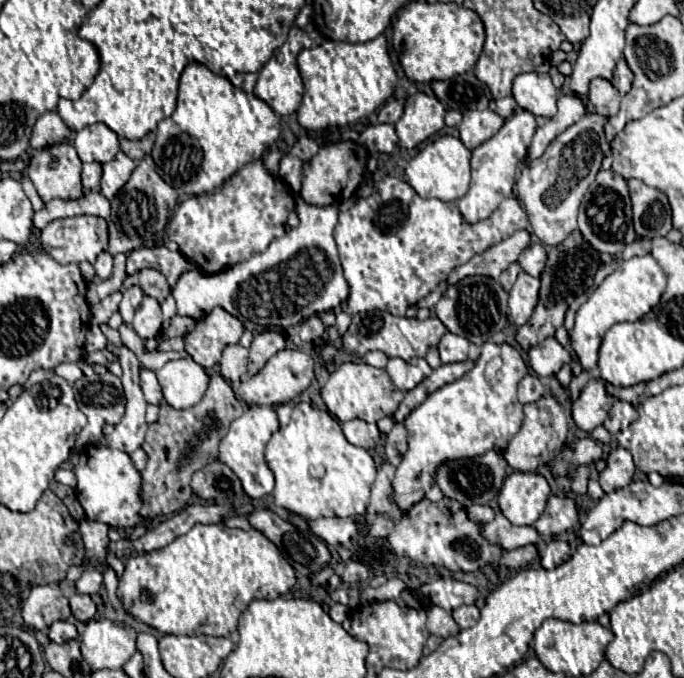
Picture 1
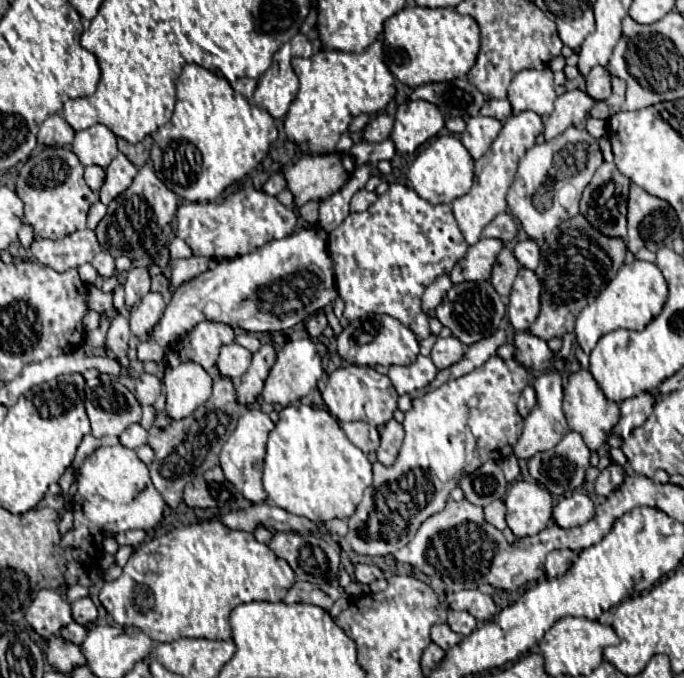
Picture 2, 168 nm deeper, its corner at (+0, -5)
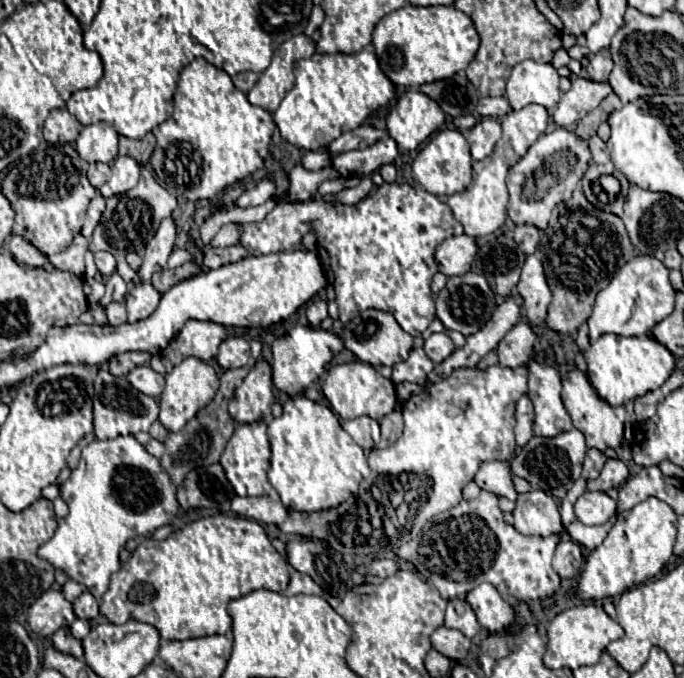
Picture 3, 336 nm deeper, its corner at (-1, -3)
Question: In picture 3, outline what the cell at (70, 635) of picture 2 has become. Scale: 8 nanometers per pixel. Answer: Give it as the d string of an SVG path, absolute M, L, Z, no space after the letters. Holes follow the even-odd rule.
M77 618L70 625L70 633L77 639L82 640L90 633L90 624L87 620Z

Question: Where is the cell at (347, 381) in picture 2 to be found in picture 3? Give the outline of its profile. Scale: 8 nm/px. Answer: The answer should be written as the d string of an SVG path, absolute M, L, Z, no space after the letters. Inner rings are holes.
M348 362L332 366L324 380L322 392L328 398L330 408L344 420L352 420L358 416L370 416L374 420L382 420L396 406L396 390L392 380L384 378L374 366L366 362Z

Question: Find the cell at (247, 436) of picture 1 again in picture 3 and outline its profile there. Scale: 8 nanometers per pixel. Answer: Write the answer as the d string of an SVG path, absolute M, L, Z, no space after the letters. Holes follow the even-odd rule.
M262 420L250 422L250 424L240 424L236 426L232 438L226 444L226 450L220 458L220 464L226 472L226 478L234 486L238 496L264 496L272 490L266 470L270 466L270 444L266 436L266 424Z

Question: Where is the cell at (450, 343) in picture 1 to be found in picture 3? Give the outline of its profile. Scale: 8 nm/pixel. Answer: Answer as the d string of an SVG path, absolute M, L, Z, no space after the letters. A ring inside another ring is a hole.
M440 332L440 334L432 334L426 344L424 344L424 352L428 354L428 358L434 362L434 364L440 364L444 362L452 352L456 350L454 342L450 340L450 336L446 332Z

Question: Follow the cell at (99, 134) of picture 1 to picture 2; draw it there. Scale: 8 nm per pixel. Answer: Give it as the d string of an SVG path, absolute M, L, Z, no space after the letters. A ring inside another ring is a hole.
M95 124L75 134L71 150L77 154L83 166L97 164L107 168L117 156L117 136L103 124Z

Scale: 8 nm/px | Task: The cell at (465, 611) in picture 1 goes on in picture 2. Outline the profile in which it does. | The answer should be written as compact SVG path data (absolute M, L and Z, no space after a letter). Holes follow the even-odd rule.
M457 610L447 612L447 624L453 632L463 634L463 636L471 634L477 628L477 620L469 612L457 612Z

